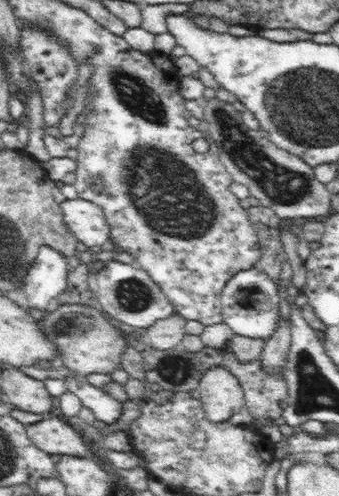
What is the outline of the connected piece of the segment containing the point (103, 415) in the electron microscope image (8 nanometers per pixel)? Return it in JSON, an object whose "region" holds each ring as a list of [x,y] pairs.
{"region":[[[66,379],[67,387],[83,403],[83,407],[88,408],[96,419],[104,421],[107,425],[119,421],[123,413],[123,405],[117,399],[110,397],[101,388],[94,387],[86,379]]]}

